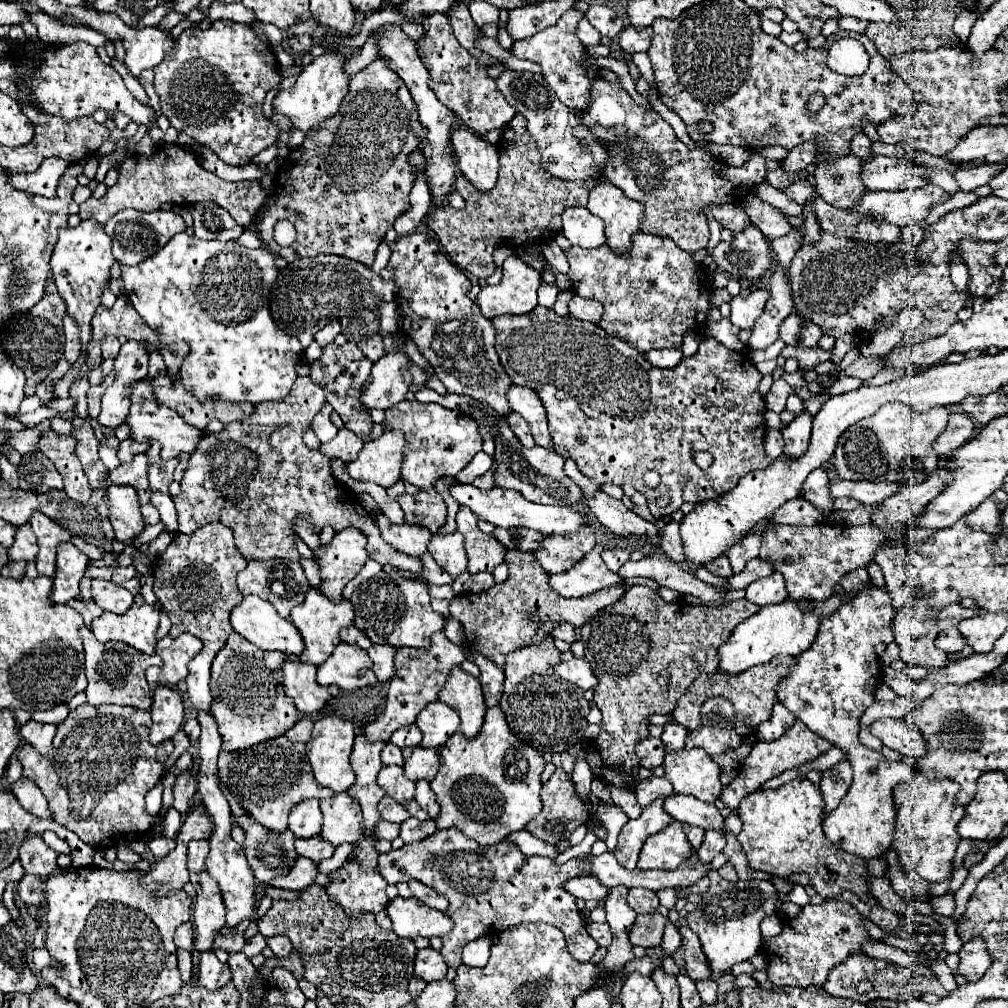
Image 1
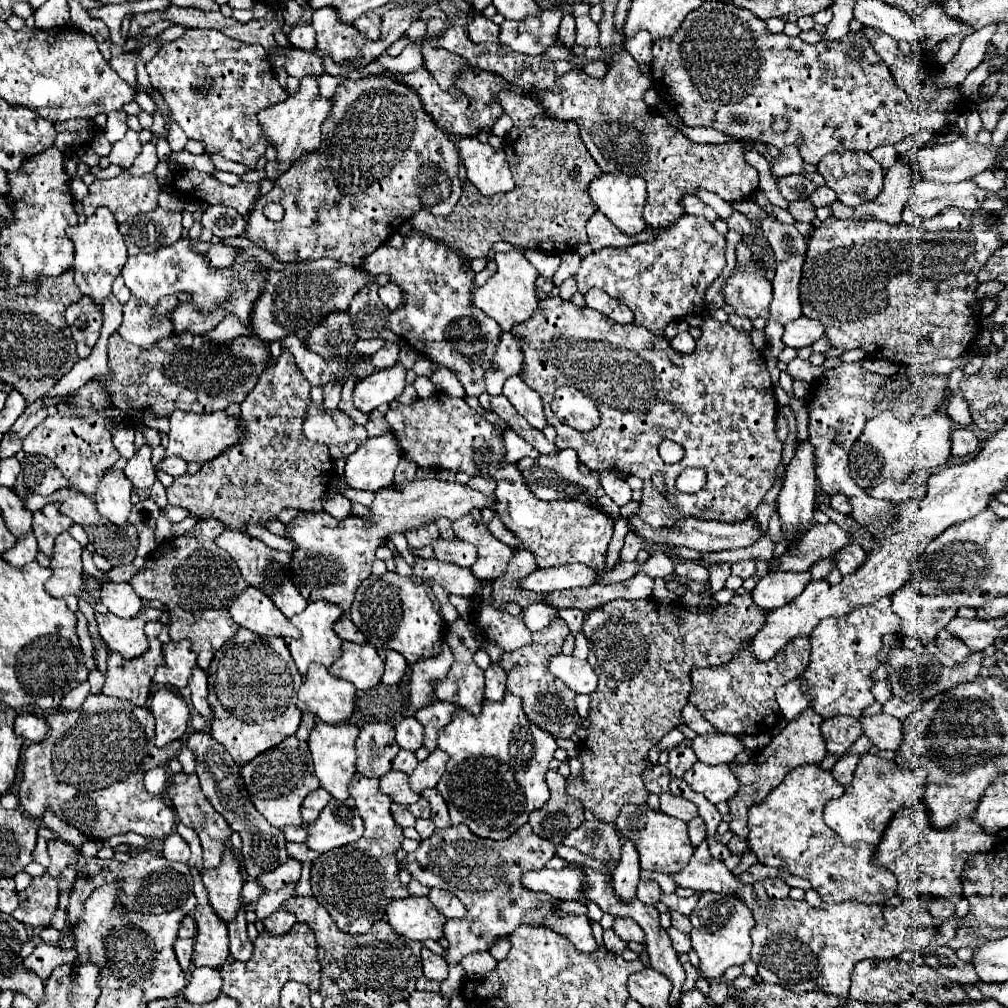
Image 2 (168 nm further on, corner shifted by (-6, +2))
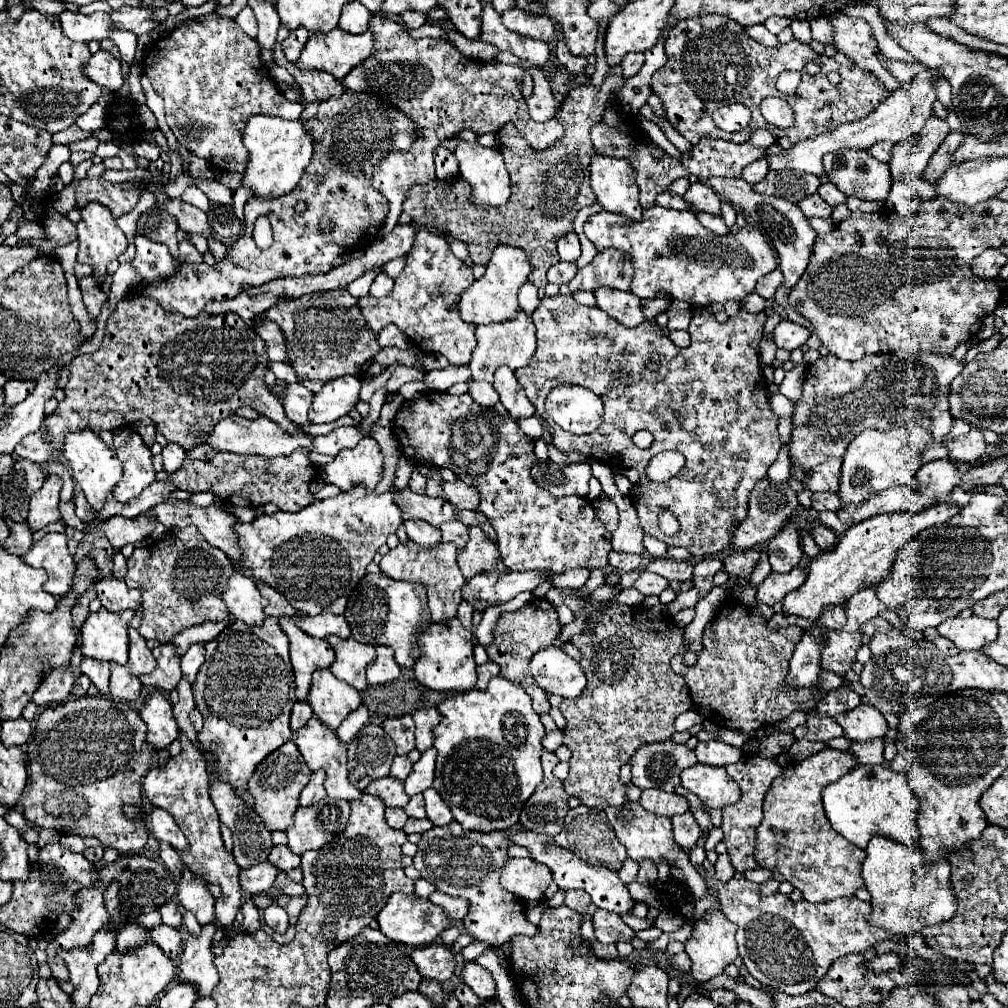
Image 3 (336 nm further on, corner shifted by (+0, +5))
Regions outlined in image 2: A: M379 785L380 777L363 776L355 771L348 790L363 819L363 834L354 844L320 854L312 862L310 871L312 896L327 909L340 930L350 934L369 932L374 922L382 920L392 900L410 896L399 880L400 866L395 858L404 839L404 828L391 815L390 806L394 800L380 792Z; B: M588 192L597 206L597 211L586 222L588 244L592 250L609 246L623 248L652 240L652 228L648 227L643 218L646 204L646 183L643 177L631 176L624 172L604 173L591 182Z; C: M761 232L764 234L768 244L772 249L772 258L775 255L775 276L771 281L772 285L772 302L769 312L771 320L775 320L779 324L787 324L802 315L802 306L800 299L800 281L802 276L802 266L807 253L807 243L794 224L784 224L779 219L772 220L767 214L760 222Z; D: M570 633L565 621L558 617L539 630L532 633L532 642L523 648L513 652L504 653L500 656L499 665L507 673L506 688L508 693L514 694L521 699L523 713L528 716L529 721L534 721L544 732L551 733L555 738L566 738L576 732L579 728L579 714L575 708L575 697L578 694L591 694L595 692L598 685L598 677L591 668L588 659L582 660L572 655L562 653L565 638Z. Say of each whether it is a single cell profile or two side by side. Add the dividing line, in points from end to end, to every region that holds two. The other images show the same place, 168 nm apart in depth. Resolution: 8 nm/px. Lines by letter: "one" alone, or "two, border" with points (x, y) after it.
A: one
B: two, border (597, 211), (604, 213), (623, 231), (629, 234), (638, 233), (645, 227), (648, 227)
C: one
D: two, border (562, 653), (554, 655), (548, 661), (548, 669), (577, 694)

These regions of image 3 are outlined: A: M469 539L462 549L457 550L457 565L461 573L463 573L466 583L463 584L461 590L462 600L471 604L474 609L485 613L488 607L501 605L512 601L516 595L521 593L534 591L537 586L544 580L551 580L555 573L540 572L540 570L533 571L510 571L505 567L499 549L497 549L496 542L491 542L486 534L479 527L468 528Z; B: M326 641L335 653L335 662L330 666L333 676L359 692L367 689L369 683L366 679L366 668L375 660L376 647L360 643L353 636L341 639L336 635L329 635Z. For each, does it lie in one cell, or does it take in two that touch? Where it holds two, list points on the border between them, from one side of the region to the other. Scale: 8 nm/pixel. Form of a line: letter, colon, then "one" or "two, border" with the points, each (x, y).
A: two, border (509, 571), (491, 570), (480, 572), (466, 580)
B: one

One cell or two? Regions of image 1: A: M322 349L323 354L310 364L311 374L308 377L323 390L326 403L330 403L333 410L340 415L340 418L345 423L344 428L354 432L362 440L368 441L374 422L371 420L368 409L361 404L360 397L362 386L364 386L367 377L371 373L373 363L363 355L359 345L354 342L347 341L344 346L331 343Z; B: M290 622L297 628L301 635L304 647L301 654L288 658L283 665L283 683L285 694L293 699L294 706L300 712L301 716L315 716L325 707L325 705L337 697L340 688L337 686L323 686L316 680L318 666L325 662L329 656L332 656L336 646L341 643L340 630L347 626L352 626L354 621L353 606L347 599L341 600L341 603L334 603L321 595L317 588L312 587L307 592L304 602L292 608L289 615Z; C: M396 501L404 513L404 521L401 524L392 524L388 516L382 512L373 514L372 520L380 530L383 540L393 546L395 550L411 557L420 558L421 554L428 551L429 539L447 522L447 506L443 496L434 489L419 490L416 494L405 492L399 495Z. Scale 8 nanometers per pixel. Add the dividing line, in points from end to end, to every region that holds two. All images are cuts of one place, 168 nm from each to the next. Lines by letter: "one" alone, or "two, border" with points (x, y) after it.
A: one
B: two, border (290, 658), (314, 663), (317, 666)
C: two, border (404, 521), (424, 525), (433, 534)

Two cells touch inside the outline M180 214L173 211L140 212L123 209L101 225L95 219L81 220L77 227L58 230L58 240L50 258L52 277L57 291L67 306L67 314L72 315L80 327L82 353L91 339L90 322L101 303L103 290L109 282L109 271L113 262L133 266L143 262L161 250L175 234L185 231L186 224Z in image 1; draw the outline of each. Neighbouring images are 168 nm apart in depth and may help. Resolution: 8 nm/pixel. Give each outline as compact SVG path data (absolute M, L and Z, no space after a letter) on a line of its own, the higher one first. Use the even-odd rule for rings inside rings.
M123 209L104 224L105 232L112 238L112 256L123 265L133 266L143 262L155 252L161 250L175 234L185 231L186 224L180 214L173 211L140 212L135 209Z
M95 219L81 220L77 227L58 230L58 240L50 258L52 277L57 291L67 306L67 314L72 315L80 327L82 353L91 339L90 322L101 303L103 290L109 282L109 271L115 258L112 256L112 238L105 232L104 225Z

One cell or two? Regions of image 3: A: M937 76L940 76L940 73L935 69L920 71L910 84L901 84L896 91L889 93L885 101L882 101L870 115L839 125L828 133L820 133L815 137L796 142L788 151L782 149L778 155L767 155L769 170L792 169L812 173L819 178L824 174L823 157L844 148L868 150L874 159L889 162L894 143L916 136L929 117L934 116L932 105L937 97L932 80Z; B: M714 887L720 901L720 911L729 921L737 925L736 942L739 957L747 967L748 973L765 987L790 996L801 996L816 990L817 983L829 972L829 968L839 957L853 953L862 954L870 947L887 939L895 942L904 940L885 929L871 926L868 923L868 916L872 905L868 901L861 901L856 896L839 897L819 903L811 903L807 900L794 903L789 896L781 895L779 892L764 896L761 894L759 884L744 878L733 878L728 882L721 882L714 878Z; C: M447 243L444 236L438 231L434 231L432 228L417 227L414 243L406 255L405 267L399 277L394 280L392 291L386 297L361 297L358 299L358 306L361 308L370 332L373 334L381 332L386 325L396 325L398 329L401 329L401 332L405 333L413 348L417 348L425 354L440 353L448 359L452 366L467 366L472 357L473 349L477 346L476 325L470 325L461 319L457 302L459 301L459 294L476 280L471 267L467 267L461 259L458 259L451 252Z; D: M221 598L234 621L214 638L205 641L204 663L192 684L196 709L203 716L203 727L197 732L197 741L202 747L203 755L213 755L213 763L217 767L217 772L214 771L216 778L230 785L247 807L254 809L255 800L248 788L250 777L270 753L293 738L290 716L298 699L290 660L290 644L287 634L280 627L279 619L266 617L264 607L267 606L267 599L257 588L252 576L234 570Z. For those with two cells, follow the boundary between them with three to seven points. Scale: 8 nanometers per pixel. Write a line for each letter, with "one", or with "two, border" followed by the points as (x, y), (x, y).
A: two, border (893, 144), (889, 140), (881, 140), (867, 149)
B: one
C: one
D: two, border (266, 617), (259, 624), (247, 624), (238, 619), (234, 620)

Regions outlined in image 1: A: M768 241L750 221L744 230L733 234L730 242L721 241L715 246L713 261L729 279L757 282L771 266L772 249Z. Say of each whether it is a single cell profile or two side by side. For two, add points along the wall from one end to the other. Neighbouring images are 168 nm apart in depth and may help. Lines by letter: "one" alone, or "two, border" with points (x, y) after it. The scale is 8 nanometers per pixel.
A: one

